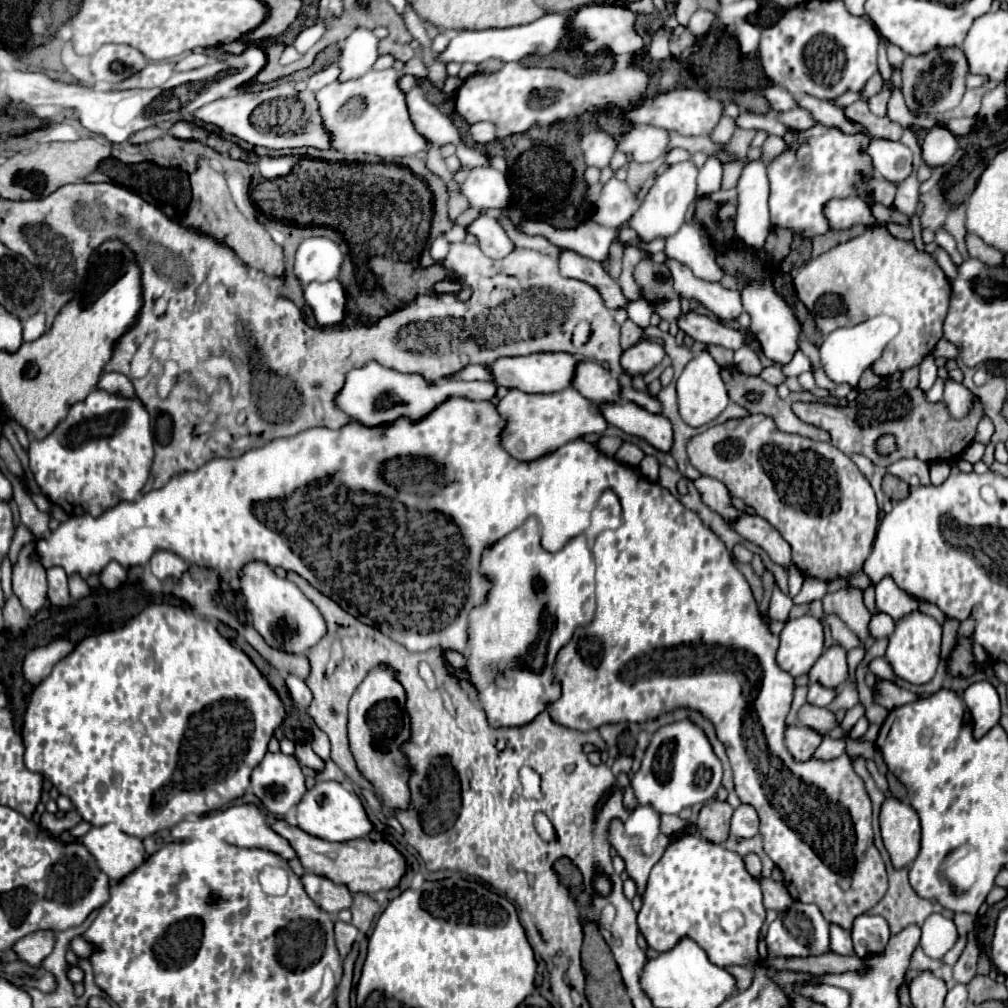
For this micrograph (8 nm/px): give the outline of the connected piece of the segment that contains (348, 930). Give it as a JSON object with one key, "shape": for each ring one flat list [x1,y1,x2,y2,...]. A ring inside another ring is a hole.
{"shape":[[336,920,336,922,334,922,334,936,336,936,338,952,340,952,340,956,344,958,344,956,350,952,352,944,358,940,358,930,356,930,352,924,348,924,348,922]]}

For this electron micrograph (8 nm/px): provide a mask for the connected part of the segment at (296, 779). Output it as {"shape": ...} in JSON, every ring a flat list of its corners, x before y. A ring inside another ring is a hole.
{"shape":[[268,752,252,770,250,790,260,798,262,806,272,814,286,814,298,804,306,792,302,766,296,756]]}

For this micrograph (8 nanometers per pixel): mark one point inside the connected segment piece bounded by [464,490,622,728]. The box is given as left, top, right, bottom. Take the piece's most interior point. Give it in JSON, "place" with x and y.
{"place":[537,599]}

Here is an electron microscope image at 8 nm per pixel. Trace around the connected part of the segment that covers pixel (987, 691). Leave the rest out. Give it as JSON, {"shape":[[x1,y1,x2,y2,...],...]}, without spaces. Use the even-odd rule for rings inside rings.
{"shape":[[980,680,964,690,964,702,972,716,972,734,978,740,1000,720,998,692,988,680]]}

